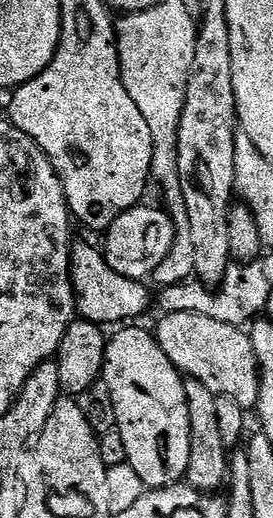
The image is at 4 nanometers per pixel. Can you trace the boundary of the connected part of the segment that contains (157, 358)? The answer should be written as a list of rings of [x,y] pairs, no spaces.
[[[127,325],[107,340],[107,352],[103,362],[101,379],[109,385],[112,394],[113,407],[116,410],[116,428],[125,443],[126,463],[133,467],[134,472],[141,477],[147,489],[156,487],[173,487],[184,482],[189,469],[189,445],[191,430],[189,429],[189,405],[185,393],[185,379],[175,368],[173,361],[165,357],[158,338],[151,335],[139,325]]]

